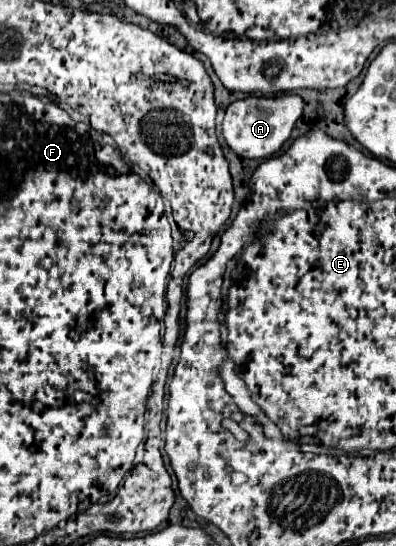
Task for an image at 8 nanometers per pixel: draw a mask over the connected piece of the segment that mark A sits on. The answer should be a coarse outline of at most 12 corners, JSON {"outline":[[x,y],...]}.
{"outline":[[296,94],[228,106],[222,134],[240,158],[270,158],[290,138]]}

